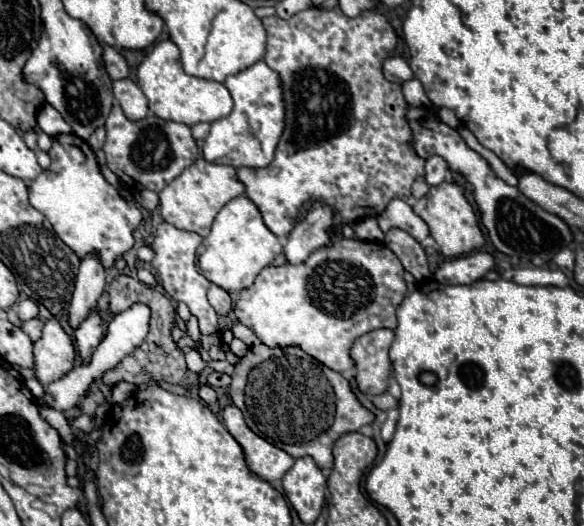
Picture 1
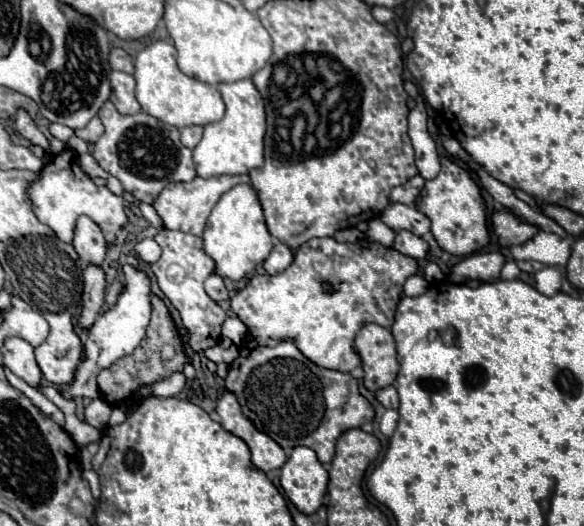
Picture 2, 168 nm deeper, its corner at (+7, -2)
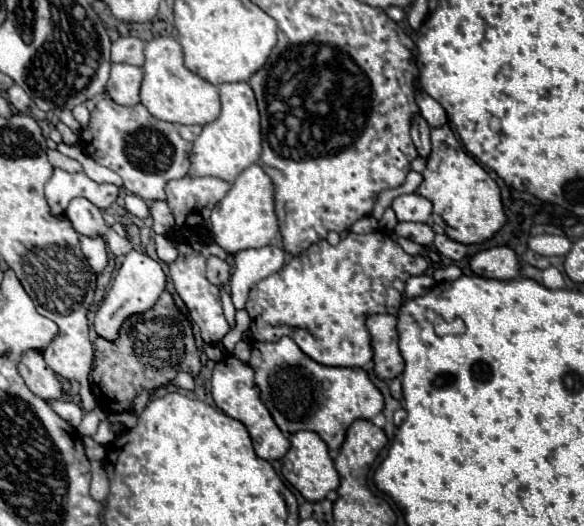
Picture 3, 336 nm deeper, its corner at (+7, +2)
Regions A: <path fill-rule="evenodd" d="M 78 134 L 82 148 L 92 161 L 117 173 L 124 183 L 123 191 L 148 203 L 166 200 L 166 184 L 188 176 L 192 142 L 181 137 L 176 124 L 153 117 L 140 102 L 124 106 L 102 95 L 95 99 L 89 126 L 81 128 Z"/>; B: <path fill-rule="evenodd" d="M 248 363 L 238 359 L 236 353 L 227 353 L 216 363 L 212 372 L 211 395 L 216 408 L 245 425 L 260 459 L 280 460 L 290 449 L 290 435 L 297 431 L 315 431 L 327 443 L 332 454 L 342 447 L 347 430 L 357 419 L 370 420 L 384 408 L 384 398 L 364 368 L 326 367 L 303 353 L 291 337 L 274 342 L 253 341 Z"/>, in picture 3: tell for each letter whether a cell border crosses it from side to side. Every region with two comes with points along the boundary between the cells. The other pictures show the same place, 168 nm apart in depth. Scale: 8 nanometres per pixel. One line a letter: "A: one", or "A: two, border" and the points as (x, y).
A: one
B: two, border (249, 362), (248, 365), (253, 371), (253, 382), (261, 401), (276, 426), (288, 437)

